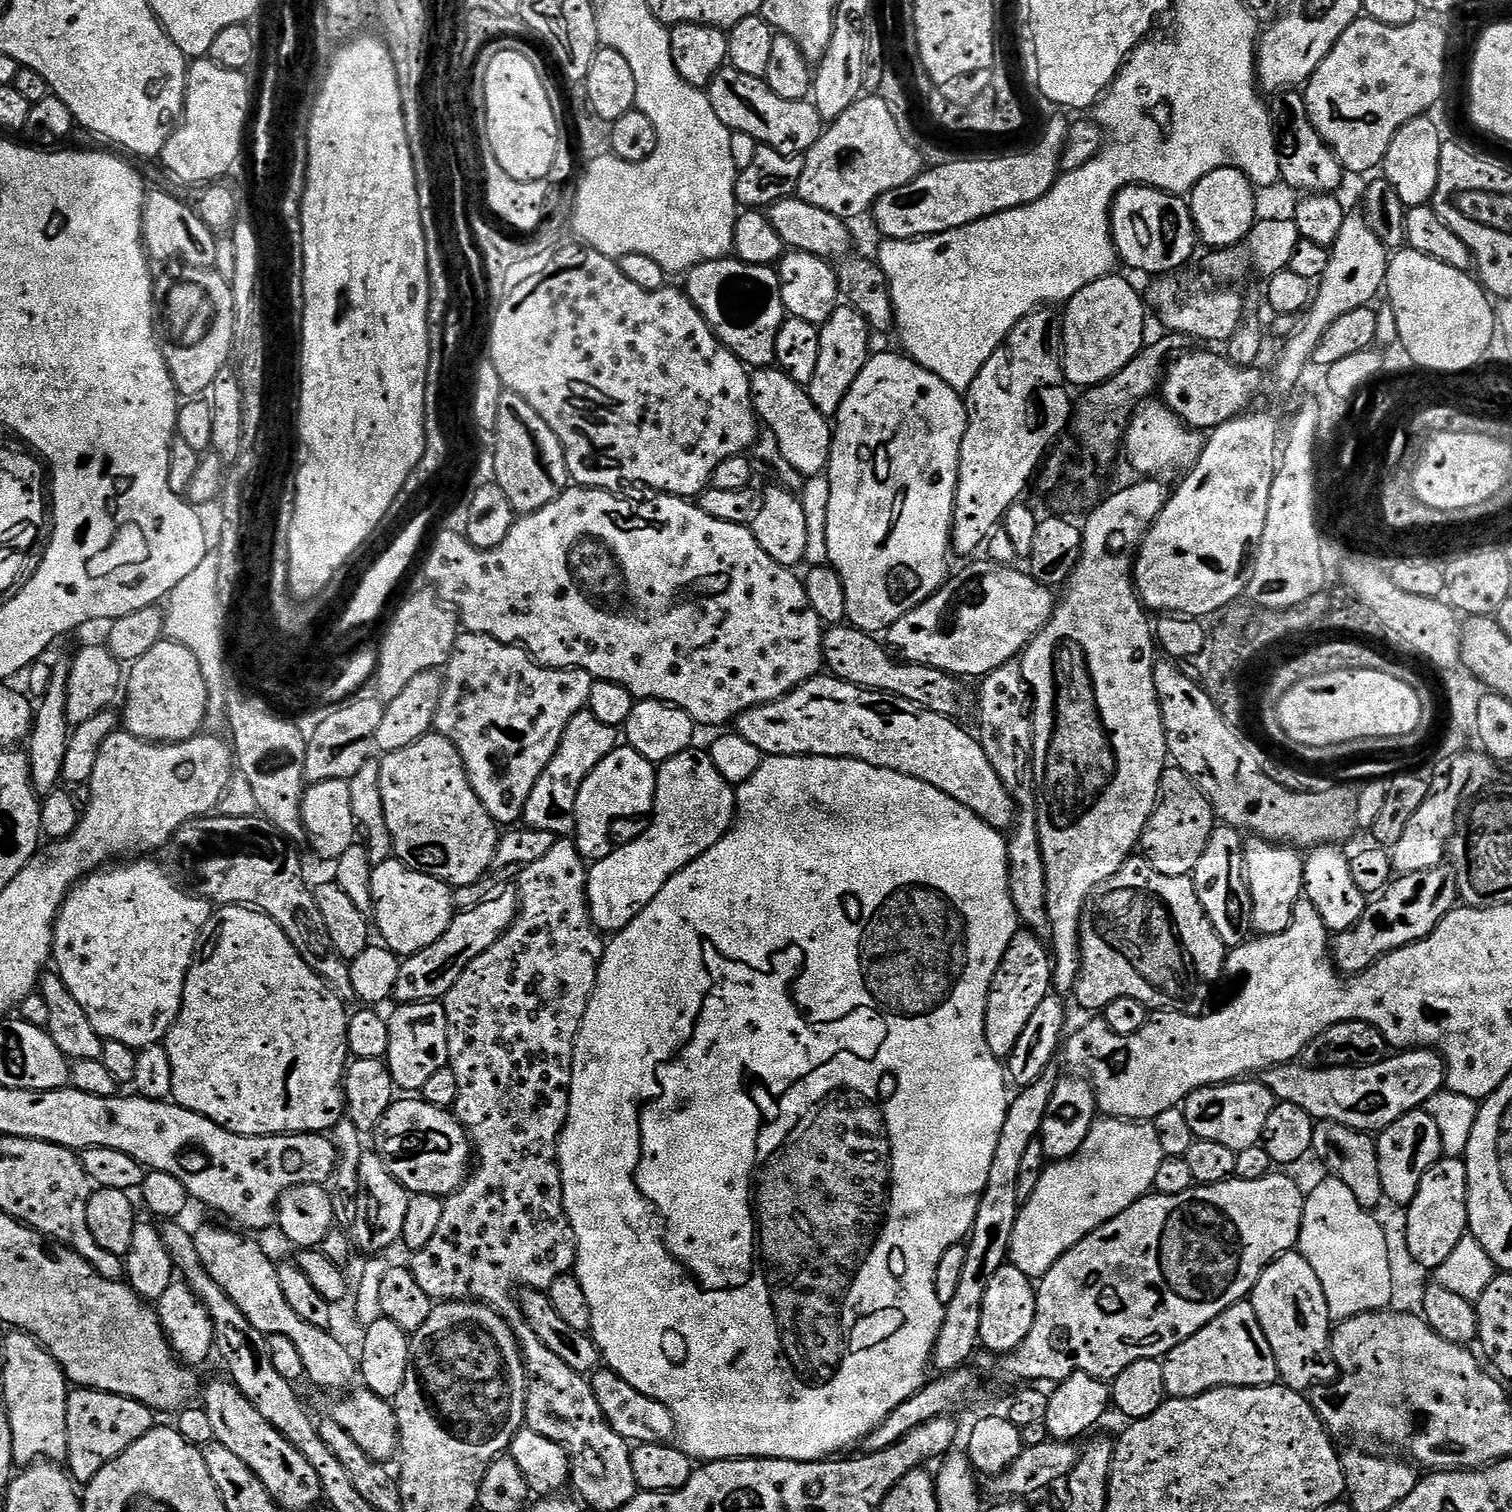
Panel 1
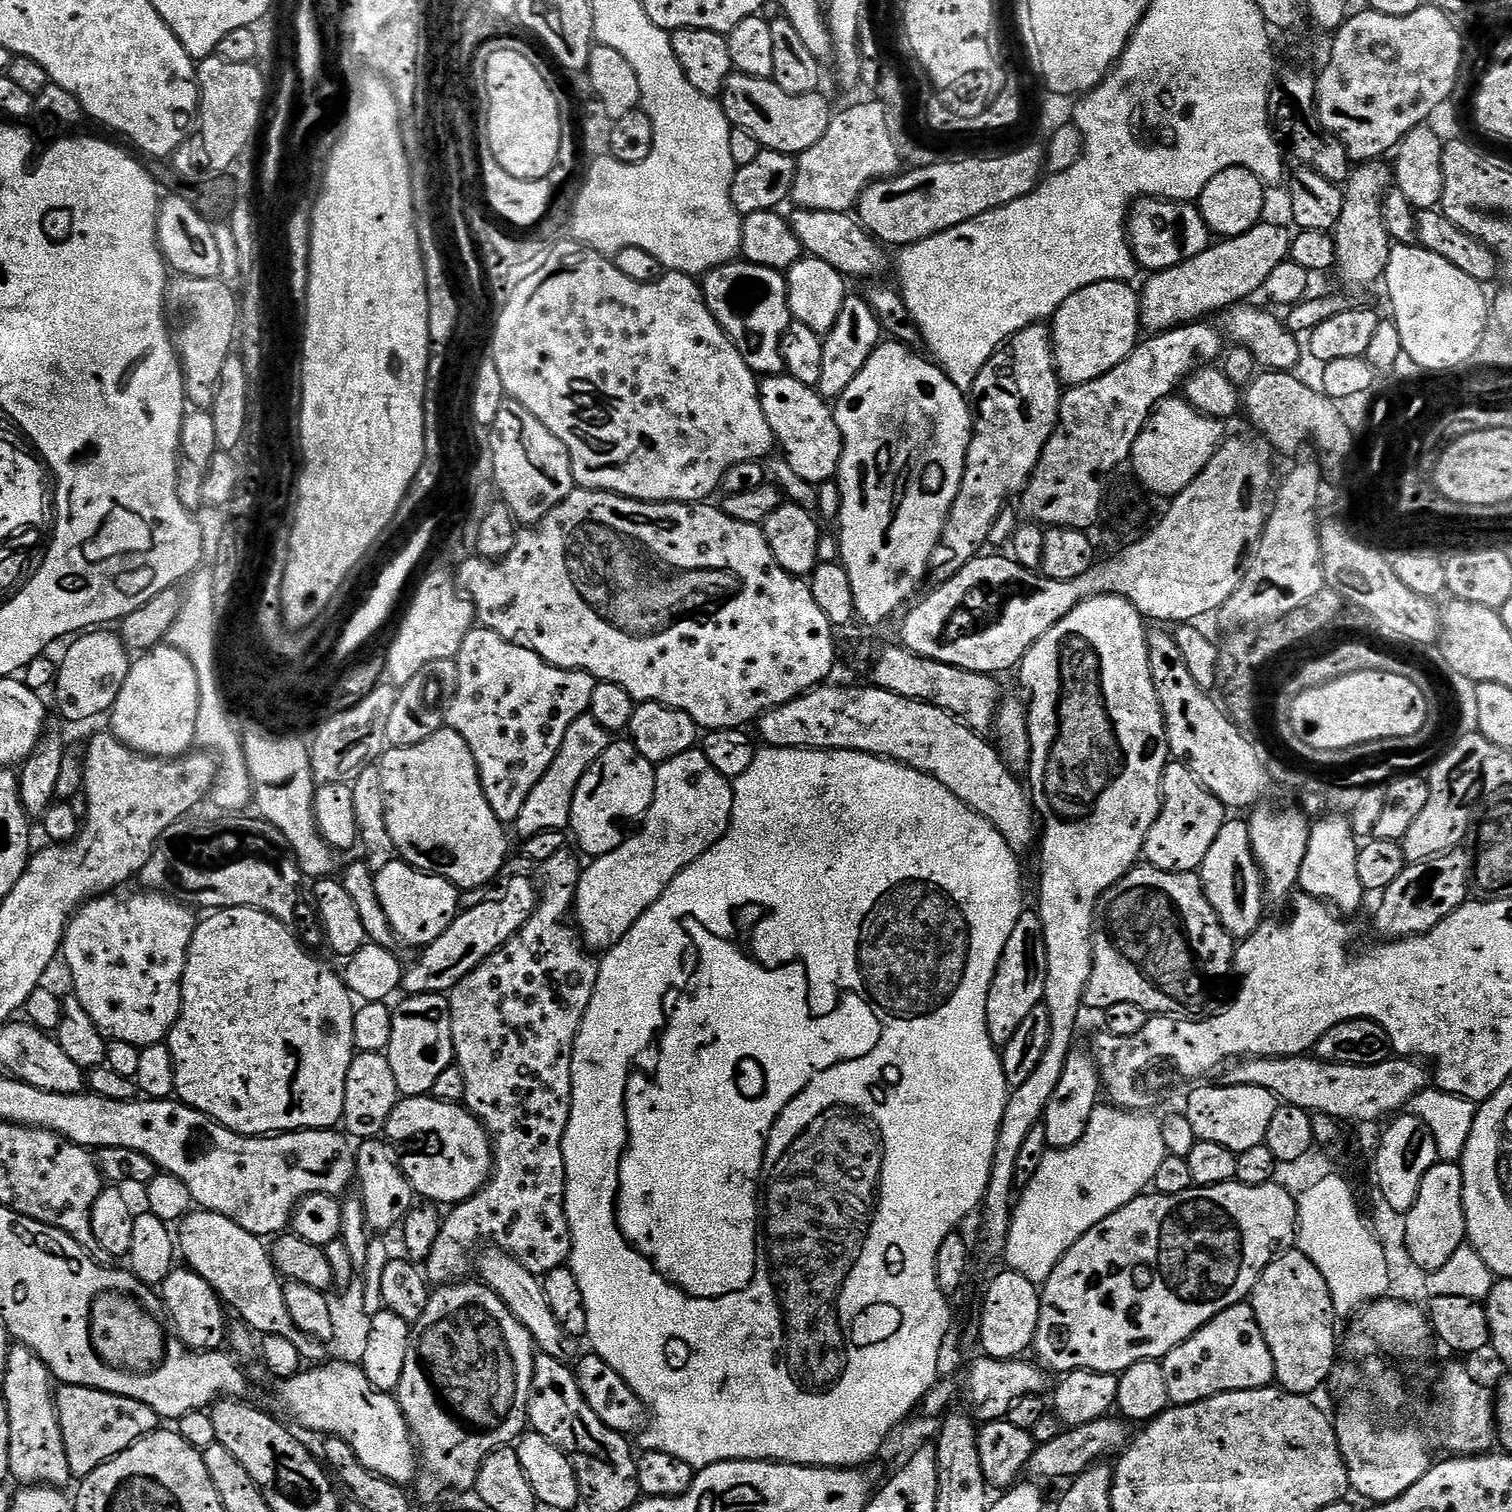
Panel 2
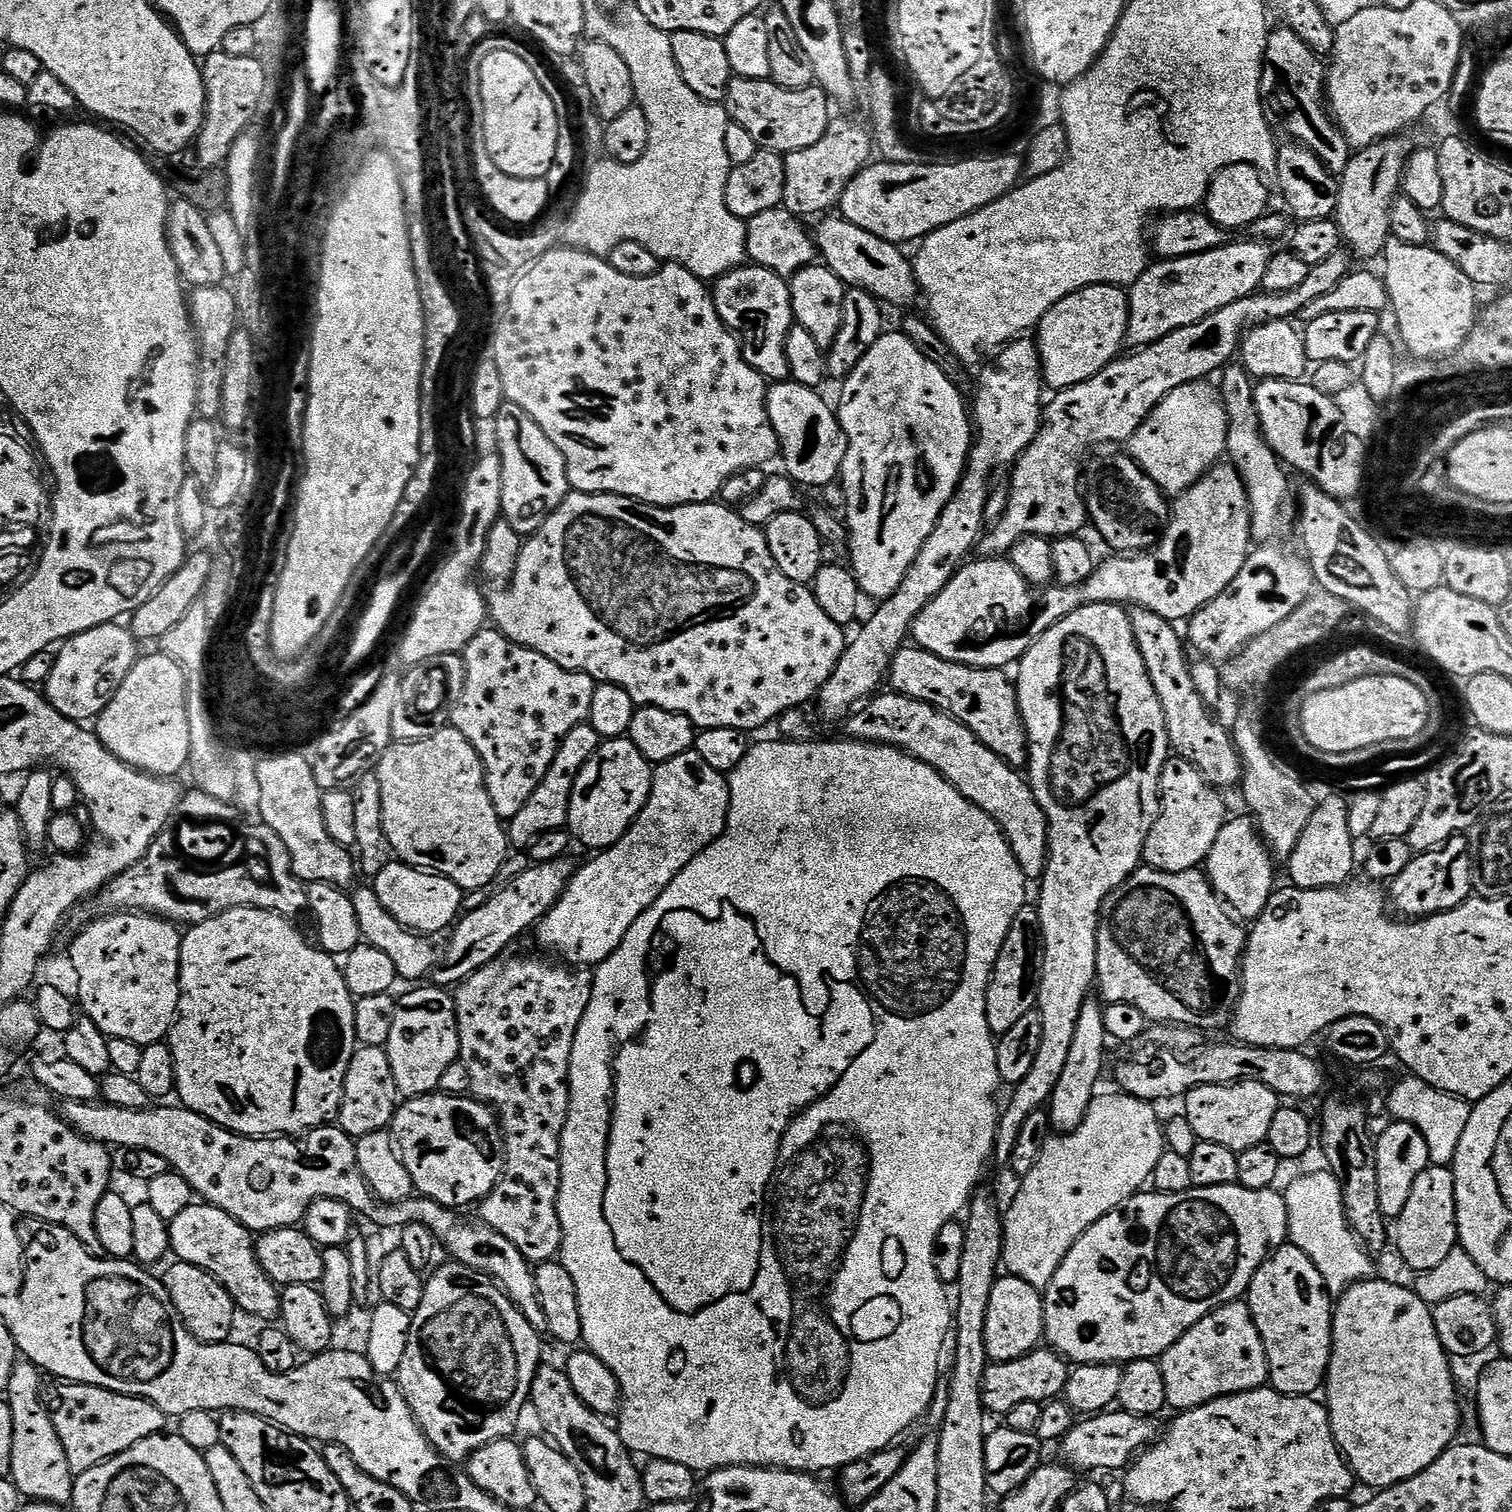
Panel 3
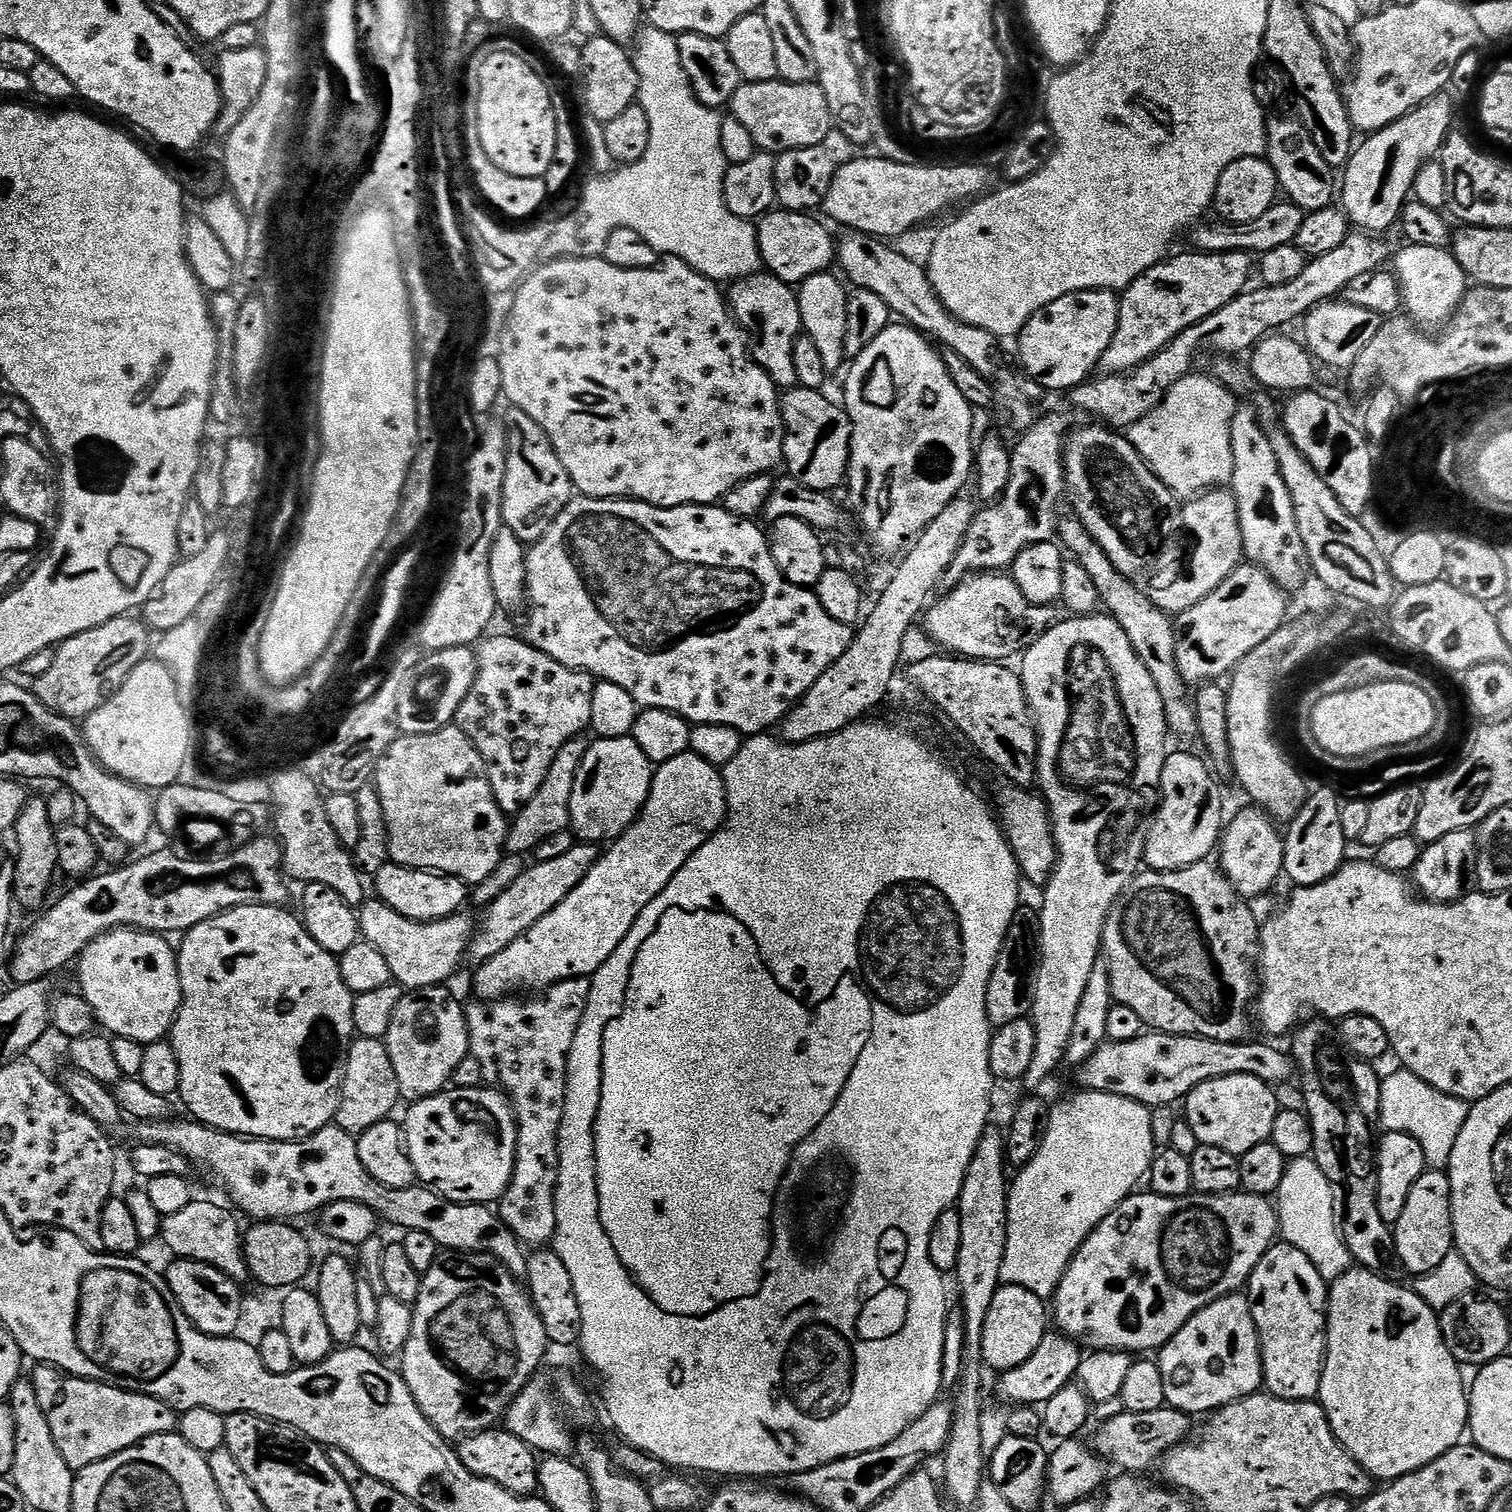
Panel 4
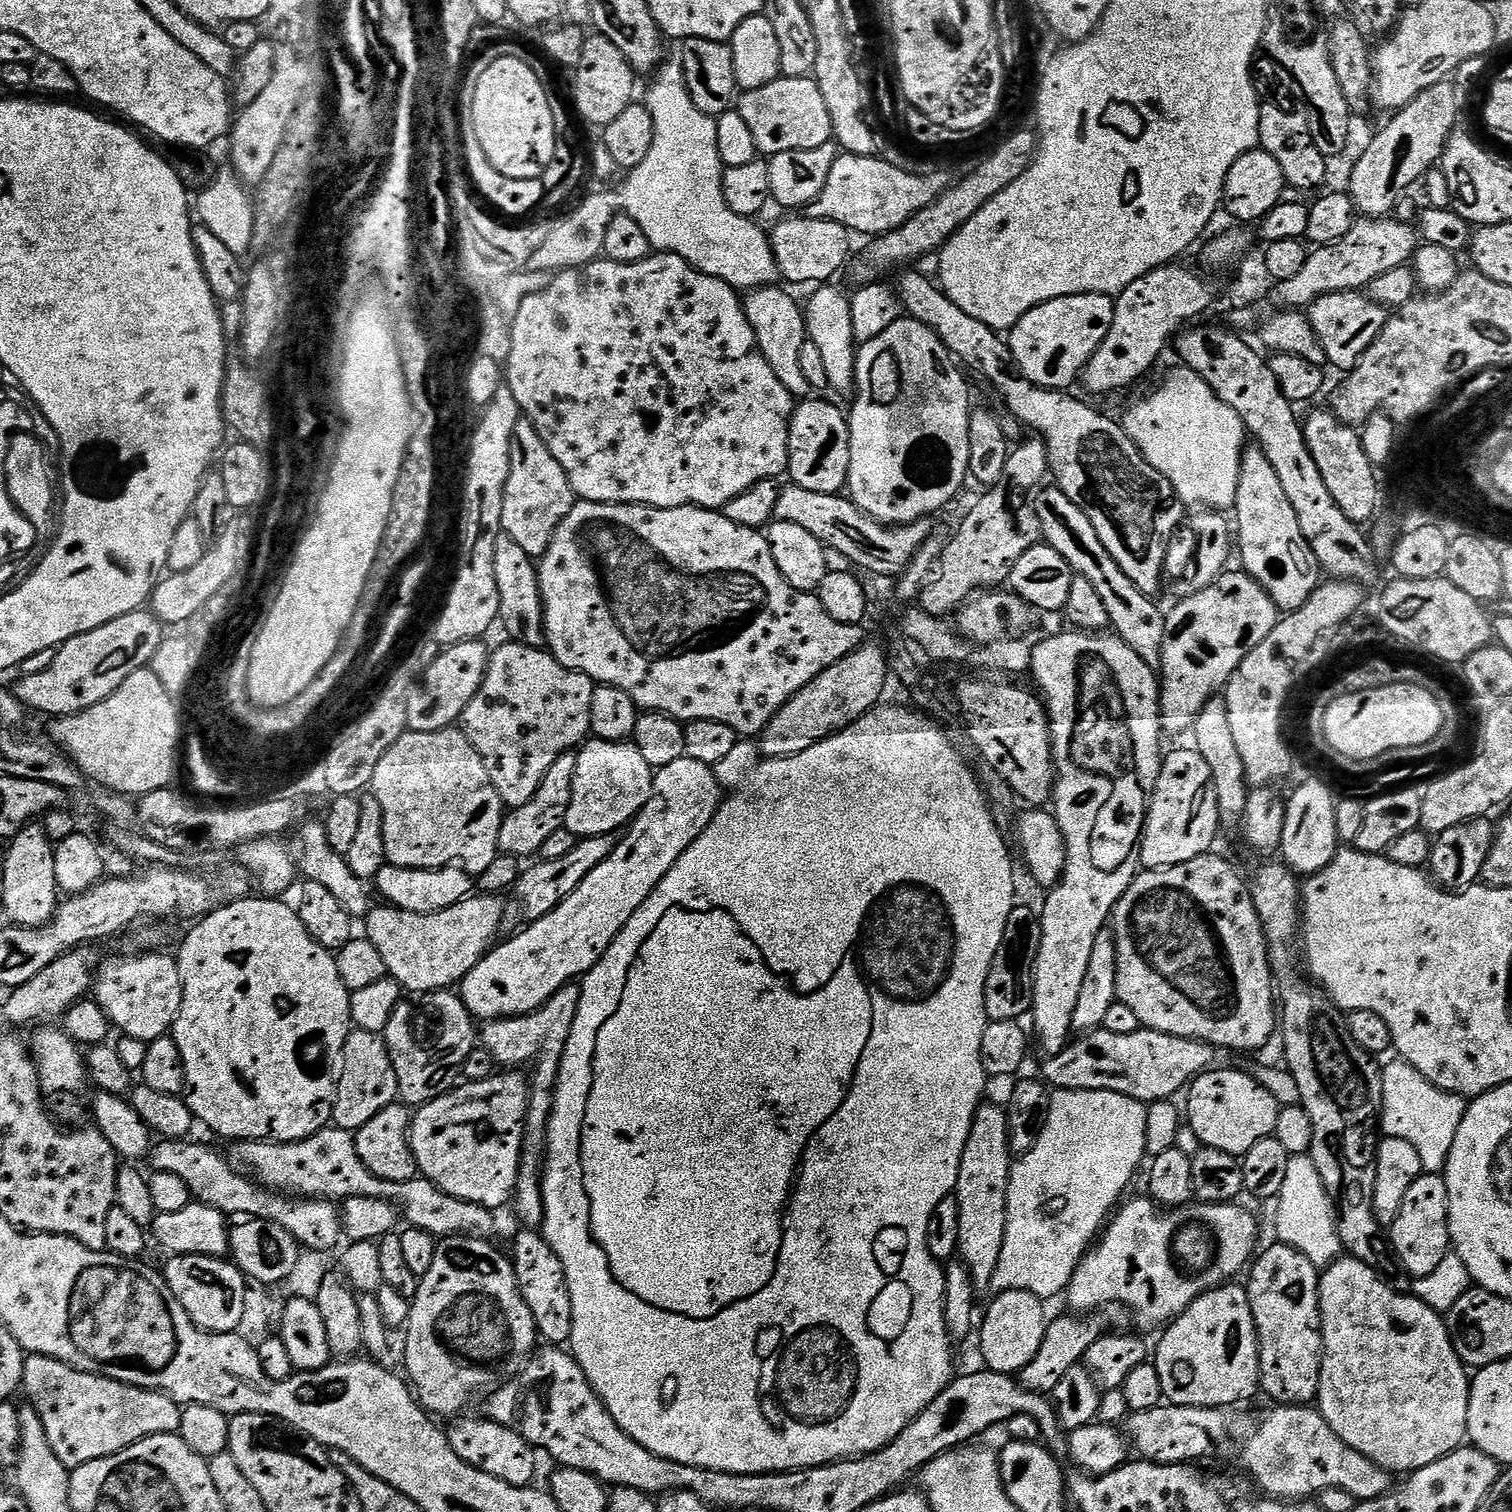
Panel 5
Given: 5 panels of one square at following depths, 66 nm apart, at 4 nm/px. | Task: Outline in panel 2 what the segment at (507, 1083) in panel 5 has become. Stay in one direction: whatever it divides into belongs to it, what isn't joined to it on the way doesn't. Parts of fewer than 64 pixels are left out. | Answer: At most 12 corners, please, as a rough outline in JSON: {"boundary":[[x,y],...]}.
{"boundary":[[397,1103],[383,1130],[413,1193],[455,1206],[494,1171],[463,1103]]}

